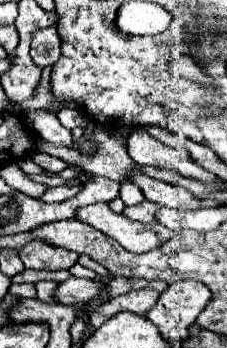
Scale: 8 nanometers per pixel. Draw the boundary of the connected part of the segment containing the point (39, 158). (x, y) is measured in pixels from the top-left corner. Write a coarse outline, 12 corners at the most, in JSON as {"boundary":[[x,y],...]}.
{"boundary":[[33,152],[31,158],[47,172],[61,172],[67,162],[45,152]]}

